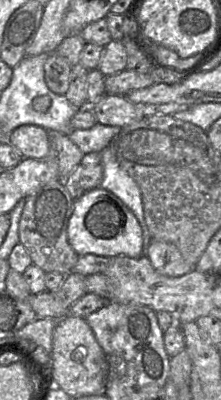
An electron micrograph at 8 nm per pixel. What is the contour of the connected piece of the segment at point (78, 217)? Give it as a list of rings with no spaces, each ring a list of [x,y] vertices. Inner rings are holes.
[[[101,187],[75,199],[68,221],[67,237],[79,256],[95,254],[104,257],[138,258],[143,252],[143,233],[137,218],[115,194]]]

